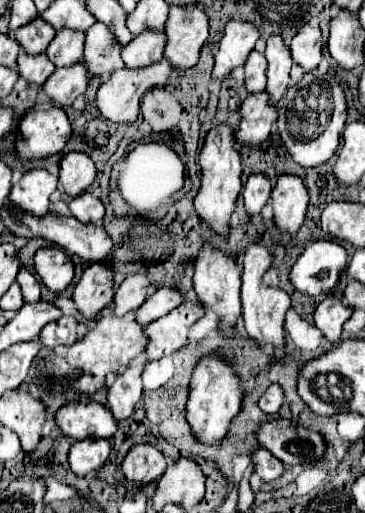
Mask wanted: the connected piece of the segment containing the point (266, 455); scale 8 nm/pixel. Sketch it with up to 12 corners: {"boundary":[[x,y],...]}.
{"boundary":[[266,448],[250,452],[254,472],[272,482],[284,472],[284,464]]}

